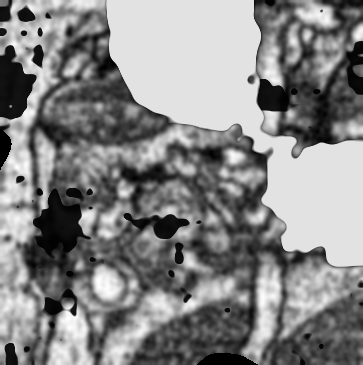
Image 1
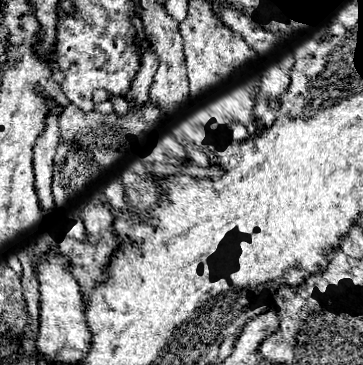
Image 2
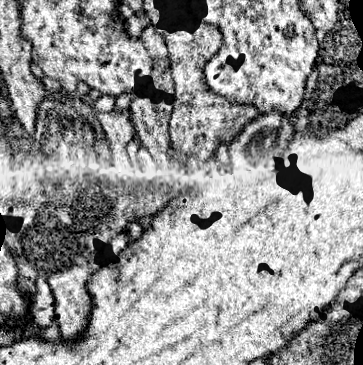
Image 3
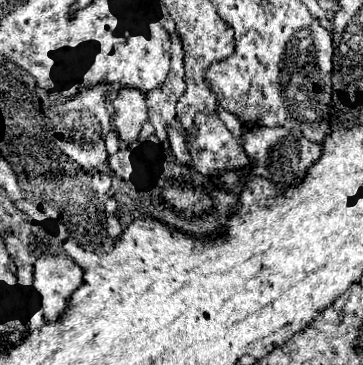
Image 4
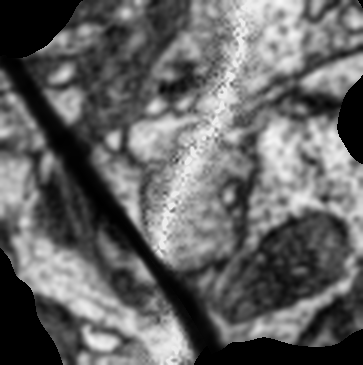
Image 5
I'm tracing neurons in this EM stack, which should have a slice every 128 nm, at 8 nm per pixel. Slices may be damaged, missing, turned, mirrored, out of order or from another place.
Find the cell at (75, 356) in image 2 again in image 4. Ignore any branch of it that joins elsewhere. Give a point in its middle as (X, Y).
(56, 277)

